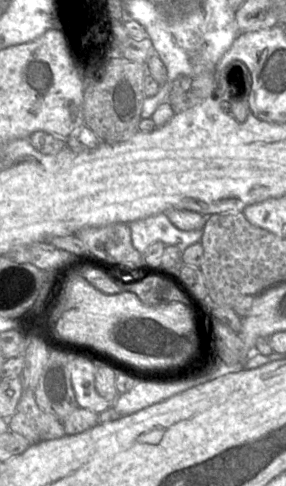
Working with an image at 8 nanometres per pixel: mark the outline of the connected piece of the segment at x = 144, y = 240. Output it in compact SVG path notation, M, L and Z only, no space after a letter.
M158 213L129 224L134 248L143 255L154 242L177 246L182 252L191 244L200 242L202 229L182 231L167 218L165 213Z

